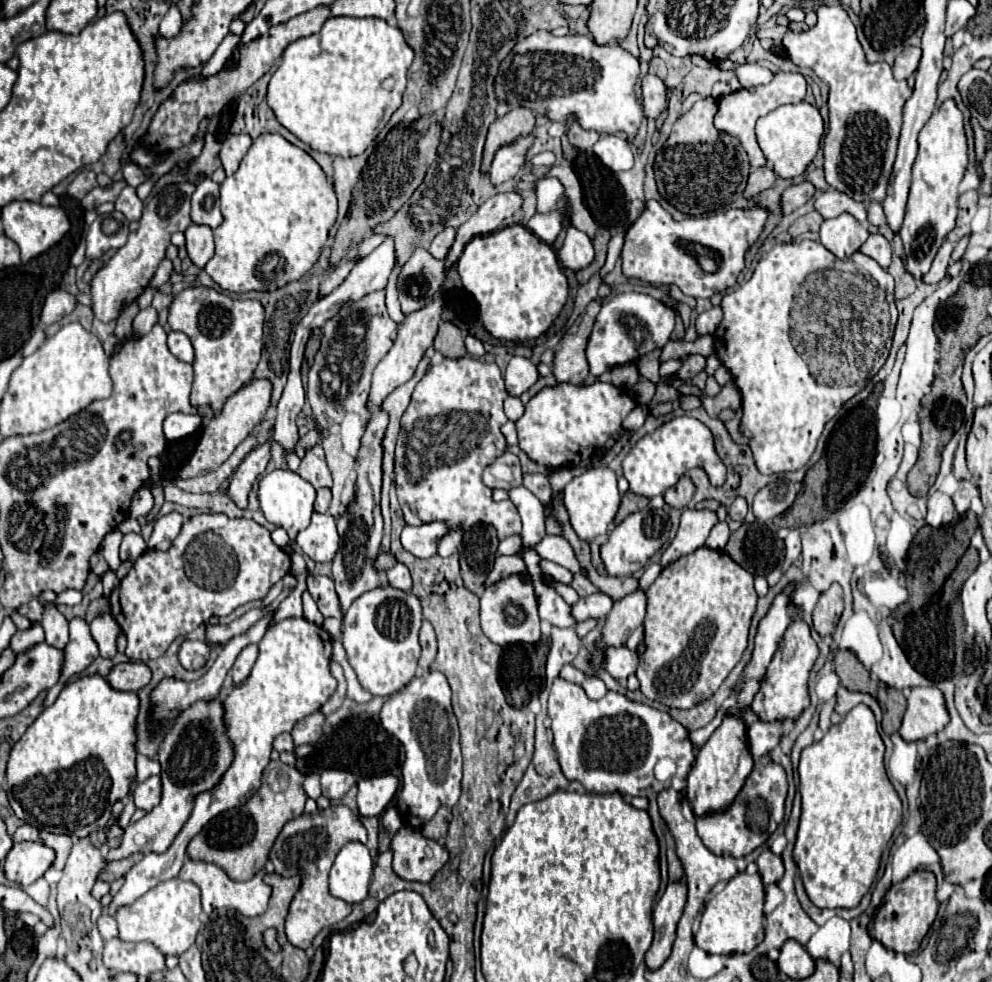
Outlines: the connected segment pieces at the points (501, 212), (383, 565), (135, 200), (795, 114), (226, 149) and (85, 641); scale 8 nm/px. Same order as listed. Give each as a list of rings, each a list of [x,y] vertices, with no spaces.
[[[513,191],[513,193],[499,193],[491,199],[487,199],[479,209],[477,213],[473,213],[469,217],[469,221],[465,221],[459,229],[457,229],[457,235],[455,235],[455,241],[445,257],[445,271],[451,269],[451,265],[459,259],[463,247],[477,235],[483,235],[483,233],[493,233],[497,229],[503,227],[503,221],[507,217],[511,217],[519,207],[521,207],[523,199]]]
[[[381,551],[381,553],[377,555],[377,559],[375,559],[375,569],[377,569],[379,573],[385,573],[385,571],[391,569],[395,563],[397,563],[397,561],[395,561],[395,557],[393,557],[389,551]]]
[[[125,187],[119,195],[119,199],[115,201],[115,209],[121,211],[129,221],[139,221],[141,215],[143,215],[143,203],[141,199],[137,197],[135,189],[133,187]]]
[[[807,101],[795,105],[789,103],[759,117],[755,131],[759,147],[765,153],[767,163],[773,167],[773,171],[783,179],[795,179],[805,173],[807,165],[819,151],[819,139],[823,135],[823,119],[819,115],[819,109]]]
[[[229,135],[225,141],[223,141],[223,147],[221,147],[221,165],[225,169],[225,175],[233,175],[243,159],[243,155],[247,153],[247,149],[251,147],[251,137],[249,135]]]
[[[73,617],[69,621],[69,643],[65,647],[65,665],[63,665],[63,671],[61,671],[61,679],[55,687],[51,687],[47,691],[47,697],[43,701],[43,707],[49,707],[55,703],[57,695],[63,691],[67,679],[75,673],[83,673],[91,661],[95,657],[99,657],[99,649],[97,649],[97,643],[89,631],[89,623],[81,617]]]

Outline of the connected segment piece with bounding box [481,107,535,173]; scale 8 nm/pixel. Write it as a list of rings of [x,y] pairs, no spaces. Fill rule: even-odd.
[[[517,107],[511,109],[505,117],[499,117],[491,123],[489,133],[487,133],[487,143],[485,143],[485,151],[483,151],[483,165],[481,171],[487,173],[493,161],[493,155],[499,147],[503,145],[511,145],[517,137],[529,135],[535,127],[535,113],[525,109],[525,107]]]

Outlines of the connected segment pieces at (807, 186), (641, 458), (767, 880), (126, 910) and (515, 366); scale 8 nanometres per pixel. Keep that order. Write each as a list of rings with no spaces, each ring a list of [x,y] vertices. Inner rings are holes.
[[[797,181],[795,185],[787,187],[781,195],[781,213],[789,215],[791,211],[799,209],[803,203],[807,203],[815,195],[815,187],[807,181]]]
[[[683,415],[663,423],[631,447],[631,451],[623,459],[623,477],[629,481],[629,489],[635,495],[655,497],[663,495],[669,487],[673,487],[679,481],[681,475],[695,467],[707,473],[713,487],[721,487],[727,479],[727,467],[715,451],[713,433],[709,431],[709,427],[703,425],[699,419]]]
[[[763,849],[763,853],[759,855],[759,859],[755,863],[759,867],[759,875],[765,885],[777,883],[783,877],[783,861],[781,861],[781,857],[775,857],[769,849]]]
[[[175,877],[147,891],[137,901],[133,901],[133,905],[117,909],[115,919],[119,925],[119,939],[129,943],[149,941],[163,955],[179,957],[195,943],[195,935],[201,929],[199,915],[201,915],[201,891],[191,881]]]
[[[513,357],[505,369],[505,387],[509,395],[525,393],[537,379],[537,365],[525,357]]]

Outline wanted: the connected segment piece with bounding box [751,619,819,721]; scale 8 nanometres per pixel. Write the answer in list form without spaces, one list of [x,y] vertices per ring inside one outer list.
[[[803,619],[793,621],[787,627],[787,631],[779,643],[779,649],[767,667],[765,679],[761,681],[761,689],[751,703],[751,711],[755,711],[763,721],[797,719],[809,707],[807,679],[809,679],[809,671],[811,671],[817,655],[819,655],[819,649],[809,633],[809,625]]]

